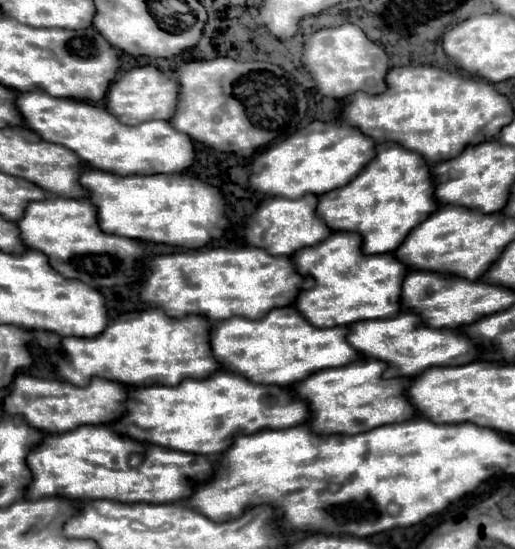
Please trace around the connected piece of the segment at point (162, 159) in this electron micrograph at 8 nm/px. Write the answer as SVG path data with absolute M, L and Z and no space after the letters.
M31 91L31 93L19 93L17 97L17 109L21 111L25 125L33 129L35 133L41 135L41 139L49 143L59 143L65 145L67 149L75 151L89 167L117 173L117 175L129 175L129 173L141 173L153 175L153 173L185 173L195 167L197 171L197 159L195 159L195 147L189 135L179 133L173 129L169 121L145 121L139 125L125 125L113 117L105 107L101 105L91 105L85 101L75 101L75 99L57 99L51 97L43 91Z

